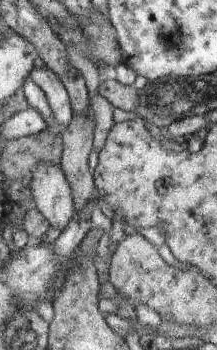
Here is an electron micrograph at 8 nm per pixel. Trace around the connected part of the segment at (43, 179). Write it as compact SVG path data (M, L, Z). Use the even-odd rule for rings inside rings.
M40 162L34 170L34 199L36 208L61 231L68 228L75 215L73 191L61 166Z

